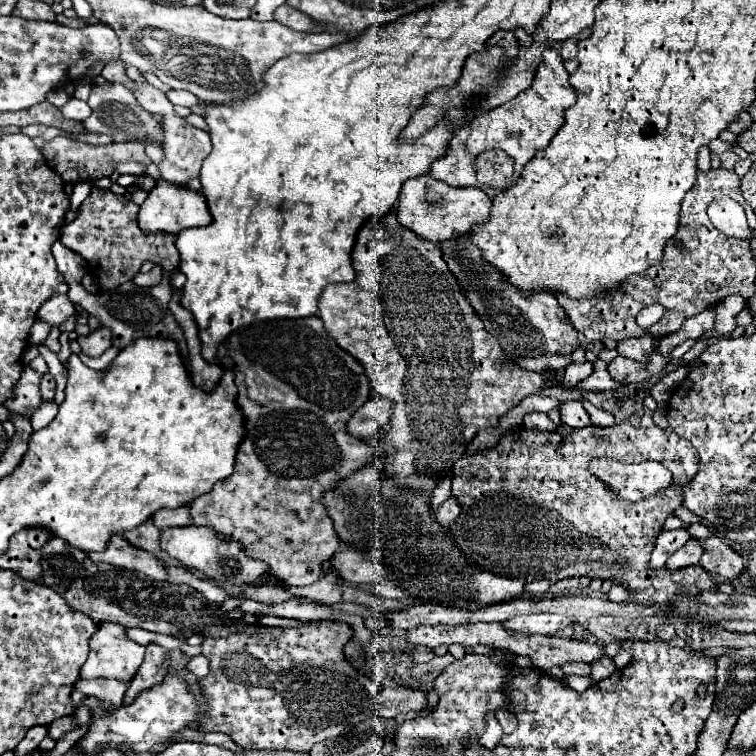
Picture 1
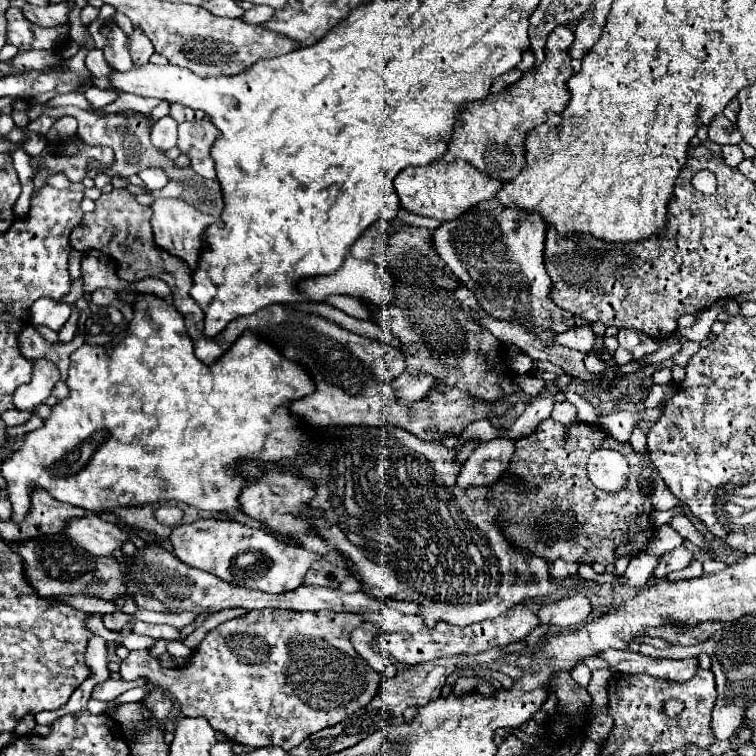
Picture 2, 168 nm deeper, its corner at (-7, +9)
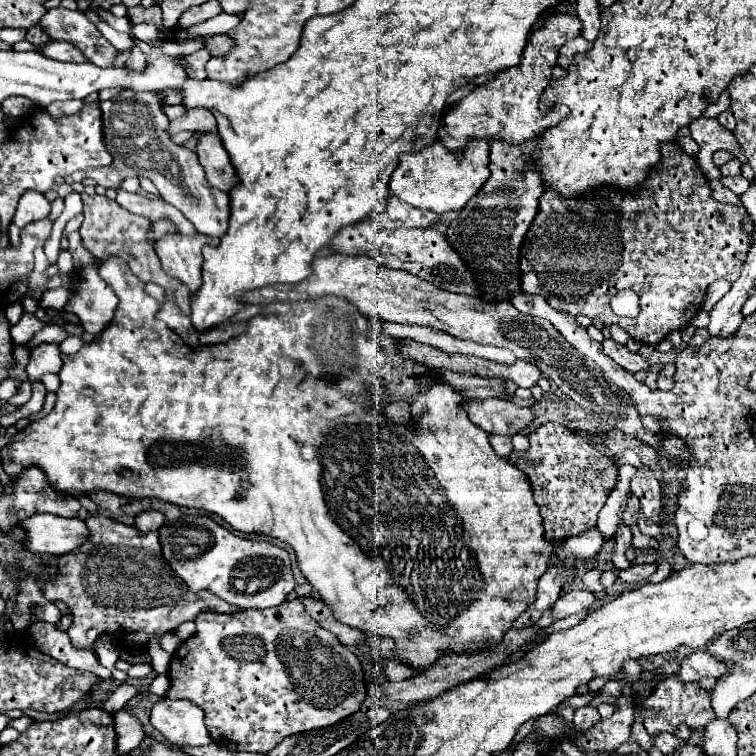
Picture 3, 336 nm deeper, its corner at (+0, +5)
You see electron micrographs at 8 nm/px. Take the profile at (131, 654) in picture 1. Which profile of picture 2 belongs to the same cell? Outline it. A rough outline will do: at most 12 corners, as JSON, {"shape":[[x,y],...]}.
{"shape":[[259,609],[183,667],[121,661],[231,741],[291,751],[377,695],[355,613]]}

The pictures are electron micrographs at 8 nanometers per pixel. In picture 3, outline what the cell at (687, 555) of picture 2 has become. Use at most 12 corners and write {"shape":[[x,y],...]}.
{"shape":[[634,565],[618,571],[620,581],[642,585],[656,565]]}

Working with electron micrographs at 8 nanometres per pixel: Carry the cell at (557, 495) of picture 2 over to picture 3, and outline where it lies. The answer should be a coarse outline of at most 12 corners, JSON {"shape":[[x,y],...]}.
{"shape":[[546,423],[510,459],[528,475],[544,537],[594,527],[618,469]]}

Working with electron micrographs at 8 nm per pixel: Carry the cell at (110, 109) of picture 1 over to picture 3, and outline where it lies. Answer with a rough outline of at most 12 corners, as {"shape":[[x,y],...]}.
{"shape":[[50,41],[42,55],[68,63],[82,63],[82,51],[62,41]]}

